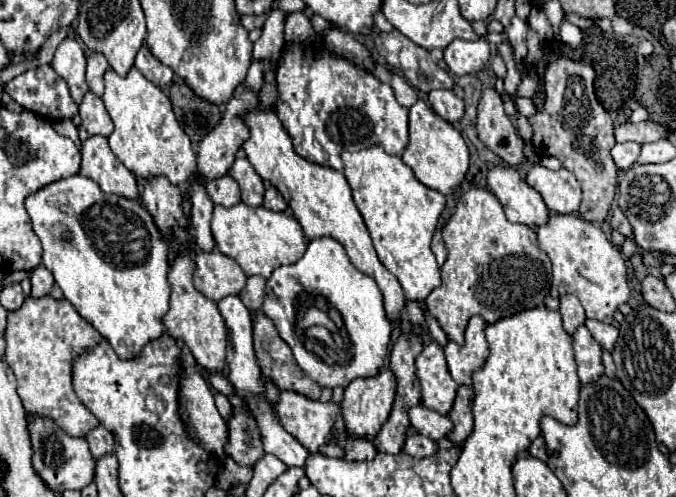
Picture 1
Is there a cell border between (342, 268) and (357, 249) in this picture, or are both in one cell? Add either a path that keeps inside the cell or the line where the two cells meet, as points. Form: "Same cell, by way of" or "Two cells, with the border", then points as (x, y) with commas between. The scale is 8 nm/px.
Two cells, with the border (315, 239), (331, 237), (334, 241), (338, 241), (348, 254), (350, 263), (358, 271), (362, 271), (362, 273), (372, 277), (378, 284), (378, 287)

